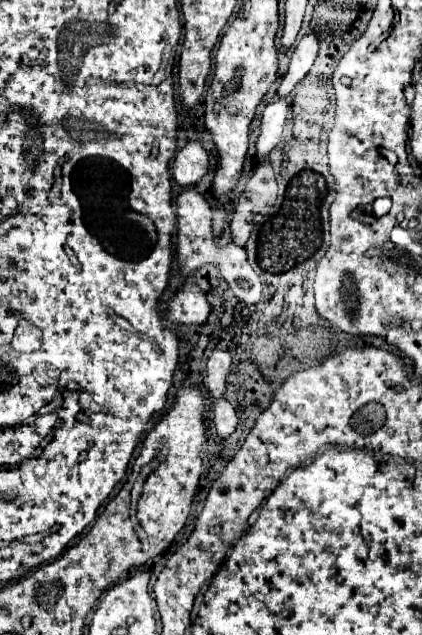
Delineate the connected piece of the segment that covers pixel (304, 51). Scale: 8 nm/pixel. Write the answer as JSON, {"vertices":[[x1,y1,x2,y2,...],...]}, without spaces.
{"vertices":[[308,34,300,40,296,52,292,54,292,60,290,60,290,70,288,74,284,76,280,88,278,88,278,96,288,96,294,86,310,72,316,56,318,56,318,50,320,50,320,44,318,44,318,34]]}

